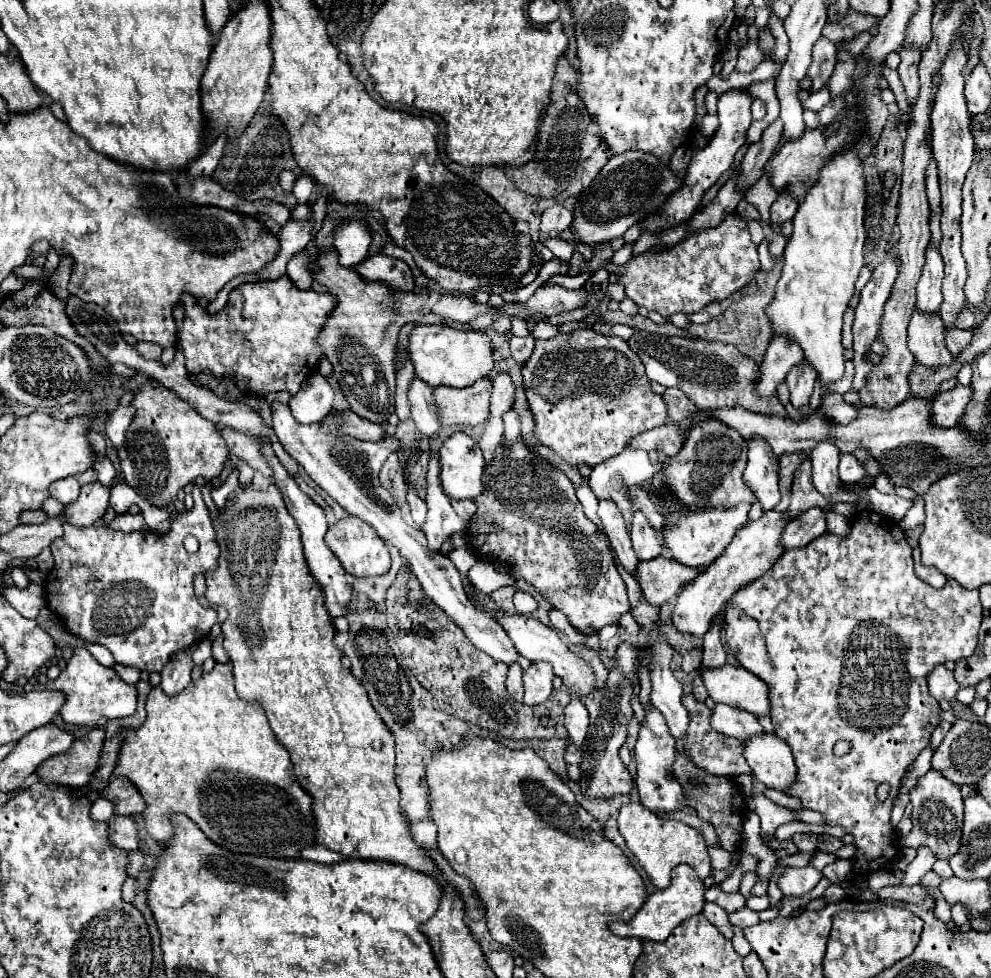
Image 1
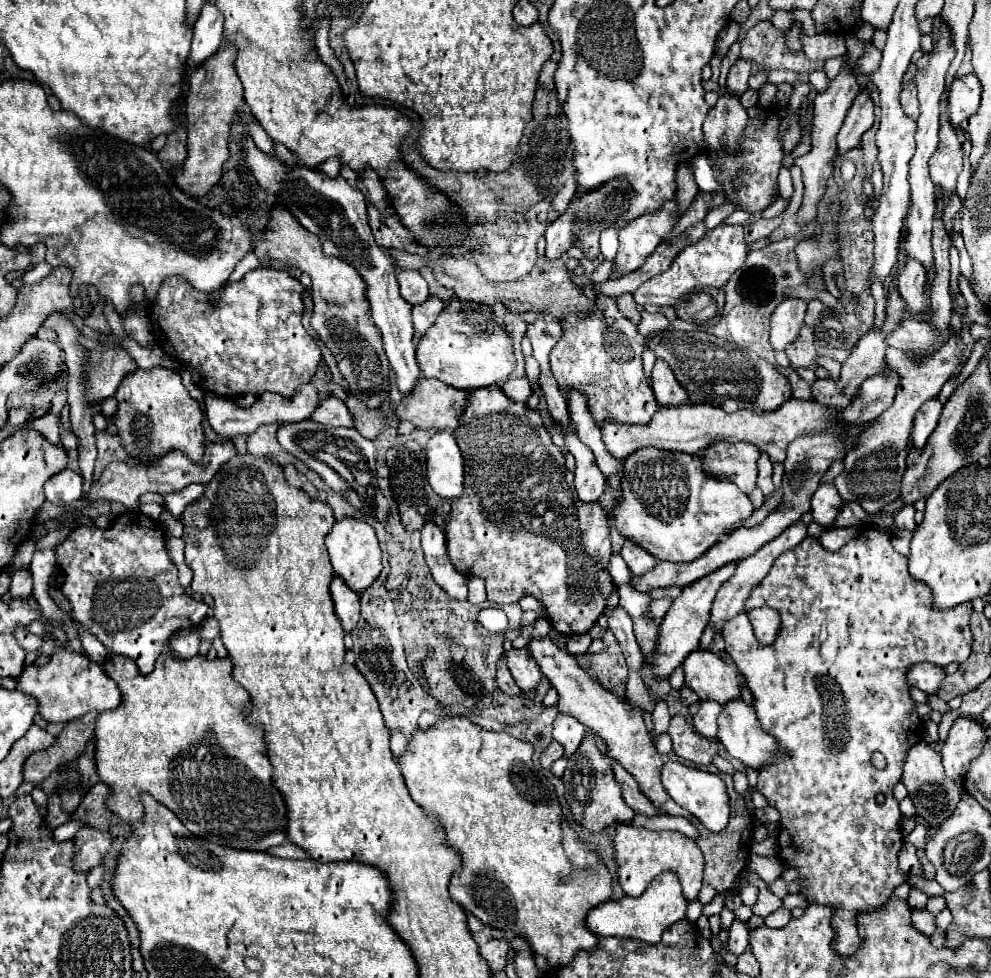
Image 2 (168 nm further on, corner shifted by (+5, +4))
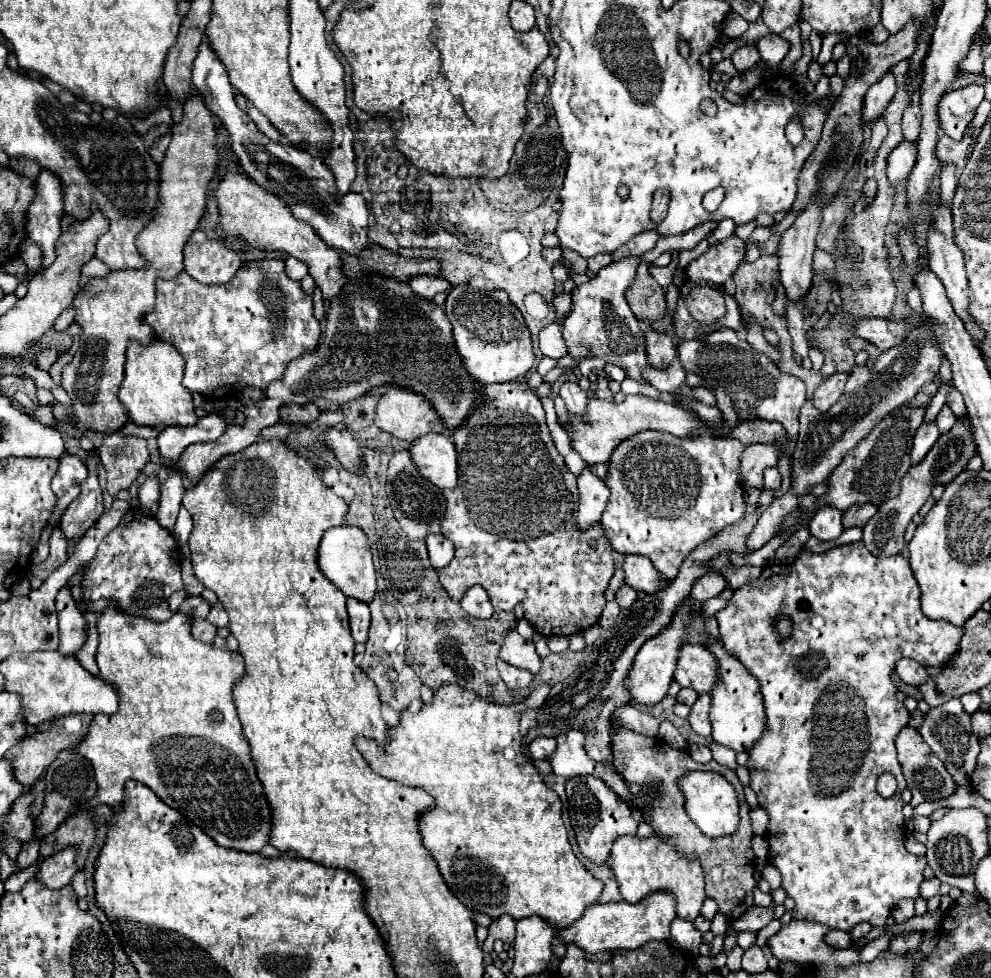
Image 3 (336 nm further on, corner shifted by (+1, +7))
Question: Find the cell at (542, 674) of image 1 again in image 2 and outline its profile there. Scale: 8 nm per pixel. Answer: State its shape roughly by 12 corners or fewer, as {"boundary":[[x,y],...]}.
{"boundary":[[529,651],[505,653],[523,693],[537,689],[543,675]]}

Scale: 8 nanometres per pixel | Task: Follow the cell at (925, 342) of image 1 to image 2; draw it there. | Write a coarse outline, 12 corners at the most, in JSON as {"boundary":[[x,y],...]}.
{"boundary":[[909,259],[897,287],[911,315],[929,307],[925,269]]}

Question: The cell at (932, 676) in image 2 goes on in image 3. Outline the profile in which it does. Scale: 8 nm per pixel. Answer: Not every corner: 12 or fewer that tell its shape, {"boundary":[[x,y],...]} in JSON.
{"boundary":[[901,658],[895,672],[905,684],[927,680],[925,666]]}

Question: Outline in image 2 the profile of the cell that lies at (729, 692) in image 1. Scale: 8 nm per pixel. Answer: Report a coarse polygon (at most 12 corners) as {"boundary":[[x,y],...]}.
{"boundary":[[711,651],[683,661],[685,685],[701,701],[741,697],[745,679]]}

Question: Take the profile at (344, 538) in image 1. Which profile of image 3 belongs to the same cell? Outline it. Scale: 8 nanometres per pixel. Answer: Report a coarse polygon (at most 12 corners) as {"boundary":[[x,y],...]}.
{"boundary":[[357,526],[323,534],[317,564],[347,598],[373,600],[377,582]]}

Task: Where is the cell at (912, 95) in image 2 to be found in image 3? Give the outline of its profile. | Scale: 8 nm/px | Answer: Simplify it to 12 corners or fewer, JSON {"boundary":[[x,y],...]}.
{"boundary":[[919,106],[903,112],[903,136],[917,142],[921,130]]}

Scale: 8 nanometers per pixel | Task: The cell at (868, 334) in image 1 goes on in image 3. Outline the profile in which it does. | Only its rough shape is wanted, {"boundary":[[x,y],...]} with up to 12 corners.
{"boundary":[[901,142],[887,162],[891,184],[903,184],[917,156],[915,142]]}

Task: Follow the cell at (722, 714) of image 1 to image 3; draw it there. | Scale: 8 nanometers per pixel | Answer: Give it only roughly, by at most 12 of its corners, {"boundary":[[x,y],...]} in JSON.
{"boundary":[[701,694],[687,716],[699,736],[711,736],[711,696]]}

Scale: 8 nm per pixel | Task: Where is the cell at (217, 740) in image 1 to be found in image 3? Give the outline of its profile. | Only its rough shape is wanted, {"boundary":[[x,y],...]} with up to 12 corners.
{"boundary":[[101,612],[117,688],[73,748],[97,804],[149,786],[219,846],[271,810],[231,698],[241,654],[191,618]]}

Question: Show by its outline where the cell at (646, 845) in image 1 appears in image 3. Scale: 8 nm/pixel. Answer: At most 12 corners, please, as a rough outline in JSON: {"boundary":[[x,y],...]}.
{"boundary":[[619,836],[609,868],[625,902],[663,890],[677,918],[705,902],[701,864],[665,840]]}

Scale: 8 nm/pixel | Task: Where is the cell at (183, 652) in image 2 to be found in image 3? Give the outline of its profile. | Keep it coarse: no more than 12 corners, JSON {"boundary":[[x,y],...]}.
{"boundary":[[207,618],[193,620],[193,636],[213,642],[217,628]]}

